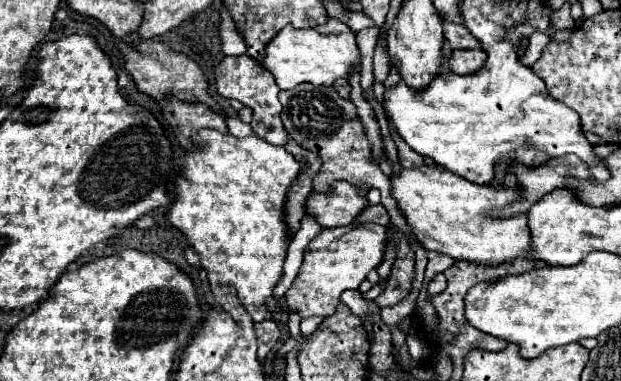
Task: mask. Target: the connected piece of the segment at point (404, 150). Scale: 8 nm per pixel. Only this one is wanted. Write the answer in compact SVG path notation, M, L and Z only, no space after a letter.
M390 130L390 134L396 147L398 147L398 157L400 157L400 163L402 167L424 167L424 159L422 155L418 155L414 149L410 149L408 145L400 139L398 133L394 130Z

